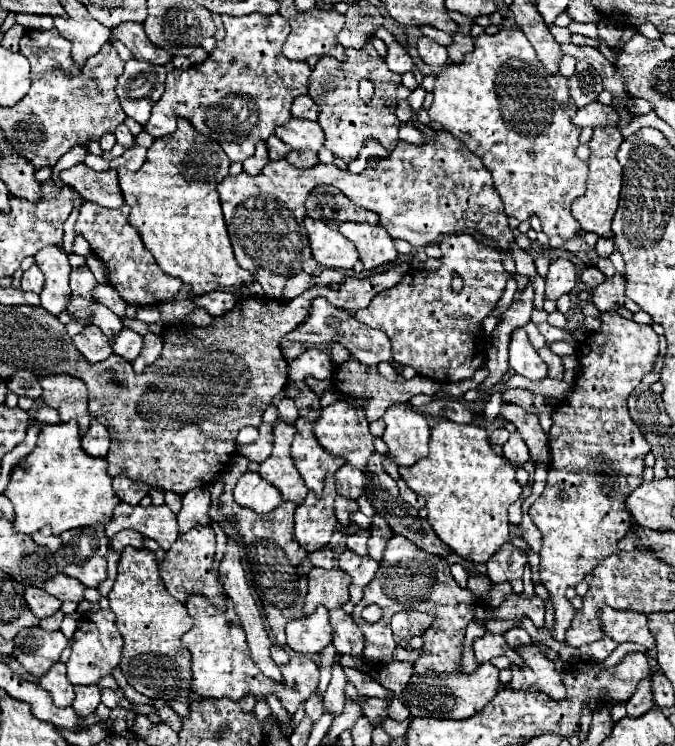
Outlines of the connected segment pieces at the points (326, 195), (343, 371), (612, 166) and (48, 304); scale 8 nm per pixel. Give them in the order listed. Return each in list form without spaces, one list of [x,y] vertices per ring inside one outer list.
[[[328,188],[330,192],[316,190],[306,198],[306,212],[314,220],[322,220],[326,226],[338,230],[338,226],[346,220],[352,222],[368,222],[378,224],[378,216],[362,206],[350,202],[340,190]]]
[[[352,356],[334,370],[334,374],[332,374],[332,386],[340,394],[344,394],[344,396],[360,396],[360,398],[367,400],[366,418],[368,420],[382,418],[392,402],[408,402],[408,400],[418,394],[434,396],[441,389],[439,382],[430,380],[430,378],[426,378],[425,376],[420,376],[420,374],[409,380],[401,379],[399,382],[388,382],[386,378],[380,376],[378,366],[364,366],[358,360],[354,360]]]
[[[602,126],[594,128],[592,140],[588,142],[590,158],[588,158],[588,180],[586,180],[586,194],[572,204],[572,216],[580,222],[584,232],[594,232],[602,238],[612,238],[612,218],[618,208],[620,188],[622,188],[622,166],[616,160],[616,150],[622,144],[622,136],[616,126]]]
[[[46,246],[36,254],[36,264],[46,276],[46,286],[40,292],[40,306],[44,306],[52,316],[60,316],[70,300],[70,264],[68,254],[56,246]]]

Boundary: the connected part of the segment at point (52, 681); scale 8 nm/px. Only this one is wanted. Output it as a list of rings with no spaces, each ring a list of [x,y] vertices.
[[[56,662],[42,678],[40,678],[42,688],[46,688],[46,692],[50,692],[54,704],[58,704],[60,708],[64,706],[72,706],[74,702],[74,686],[68,682],[66,678],[66,666],[62,662]]]

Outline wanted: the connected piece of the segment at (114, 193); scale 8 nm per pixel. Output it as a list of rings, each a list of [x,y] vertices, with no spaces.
[[[76,164],[68,170],[62,170],[60,180],[74,188],[86,202],[94,202],[106,208],[118,208],[124,204],[116,170],[94,172],[86,164]]]

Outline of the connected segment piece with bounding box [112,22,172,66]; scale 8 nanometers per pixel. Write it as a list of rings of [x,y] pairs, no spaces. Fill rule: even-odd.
[[[126,22],[126,24],[120,24],[112,30],[112,36],[120,42],[126,44],[126,48],[132,50],[134,58],[138,60],[146,60],[146,62],[152,62],[152,64],[160,64],[164,66],[166,62],[172,60],[170,52],[164,52],[162,48],[150,44],[148,36],[144,34],[144,28],[142,24],[136,24],[136,22]]]

